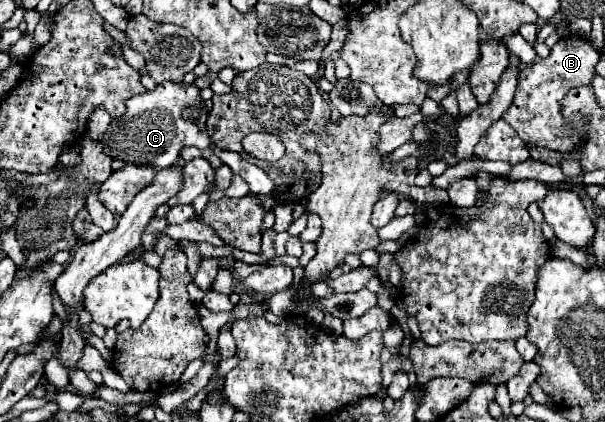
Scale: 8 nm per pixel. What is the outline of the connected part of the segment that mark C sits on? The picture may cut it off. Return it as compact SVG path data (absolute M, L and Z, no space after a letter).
M163 82L151 92L129 98L125 104L125 116L117 118L117 122L111 122L101 140L105 154L111 158L121 158L127 164L151 164L155 168L169 168L185 146L197 146L199 150L207 148L207 108L199 92L201 88L197 84Z

